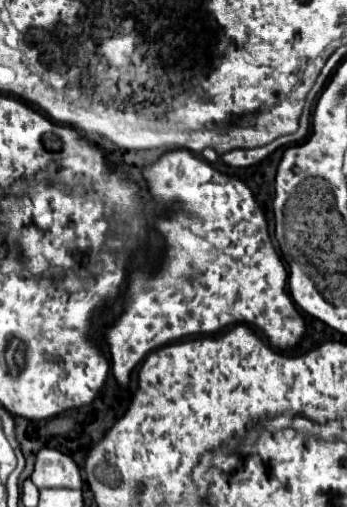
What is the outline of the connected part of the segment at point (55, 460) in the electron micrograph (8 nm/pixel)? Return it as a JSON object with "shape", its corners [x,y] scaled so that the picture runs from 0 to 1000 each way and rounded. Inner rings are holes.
{"shape":[[[118,886],[101,905],[101,929],[89,949],[112,961],[193,961],[193,964],[233,964],[233,933],[222,913],[159,886]]]}

